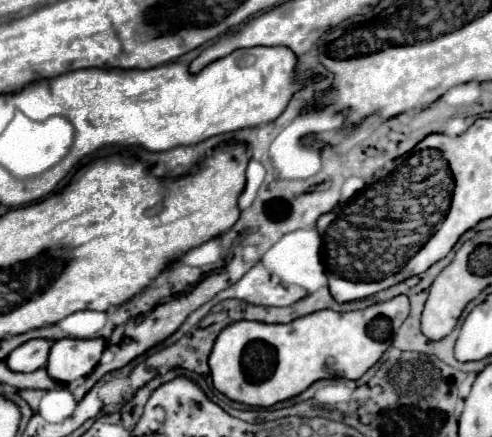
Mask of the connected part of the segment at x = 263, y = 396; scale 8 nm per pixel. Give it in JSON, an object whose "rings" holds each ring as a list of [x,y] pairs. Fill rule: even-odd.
{"rings":[[[406,296],[372,304],[364,310],[334,312],[320,310],[296,318],[288,324],[266,324],[238,320],[220,332],[210,354],[214,388],[230,400],[270,408],[304,392],[310,384],[324,378],[358,380],[388,350],[392,334],[408,318],[410,302]],[[276,356],[276,366],[274,366]]]}

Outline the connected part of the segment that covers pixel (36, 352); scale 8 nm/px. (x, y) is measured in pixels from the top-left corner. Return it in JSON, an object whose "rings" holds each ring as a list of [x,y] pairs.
{"rings":[[[28,340],[20,348],[12,350],[6,358],[6,364],[14,372],[34,372],[38,368],[46,366],[48,352],[52,348],[50,340]]]}

